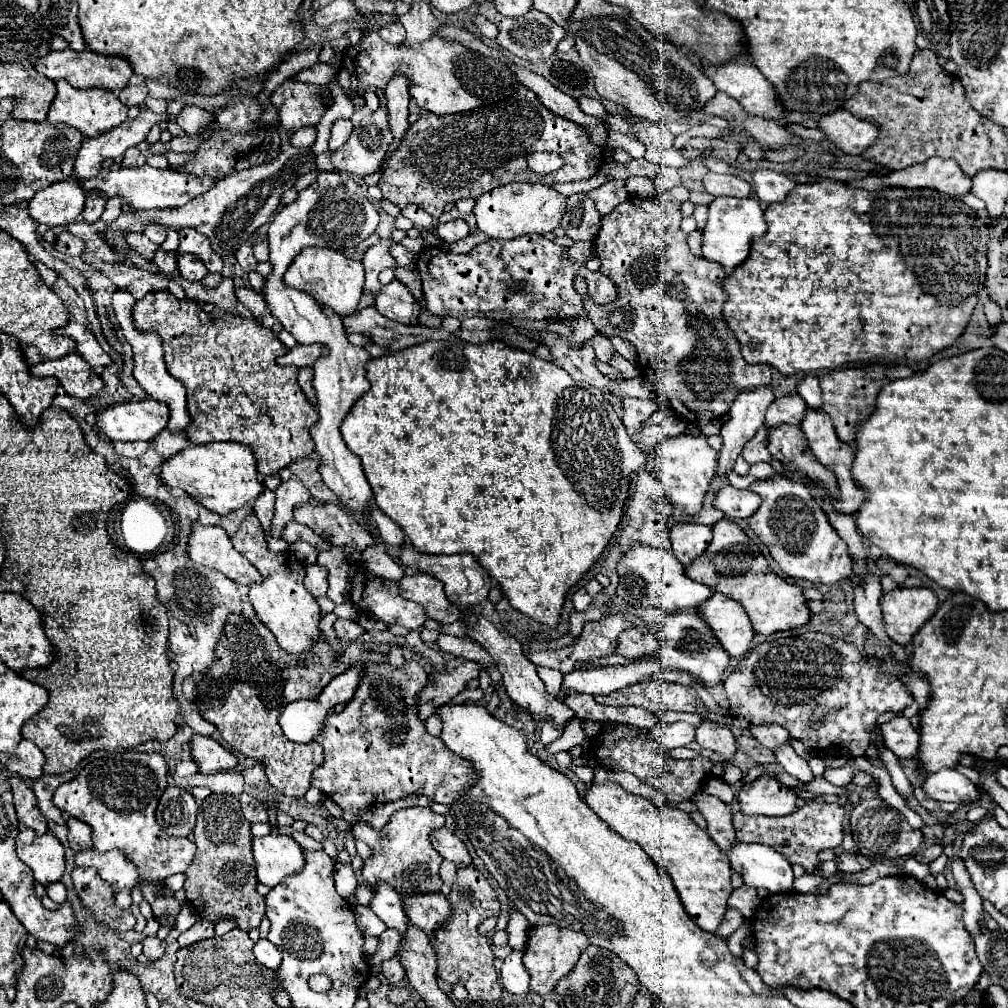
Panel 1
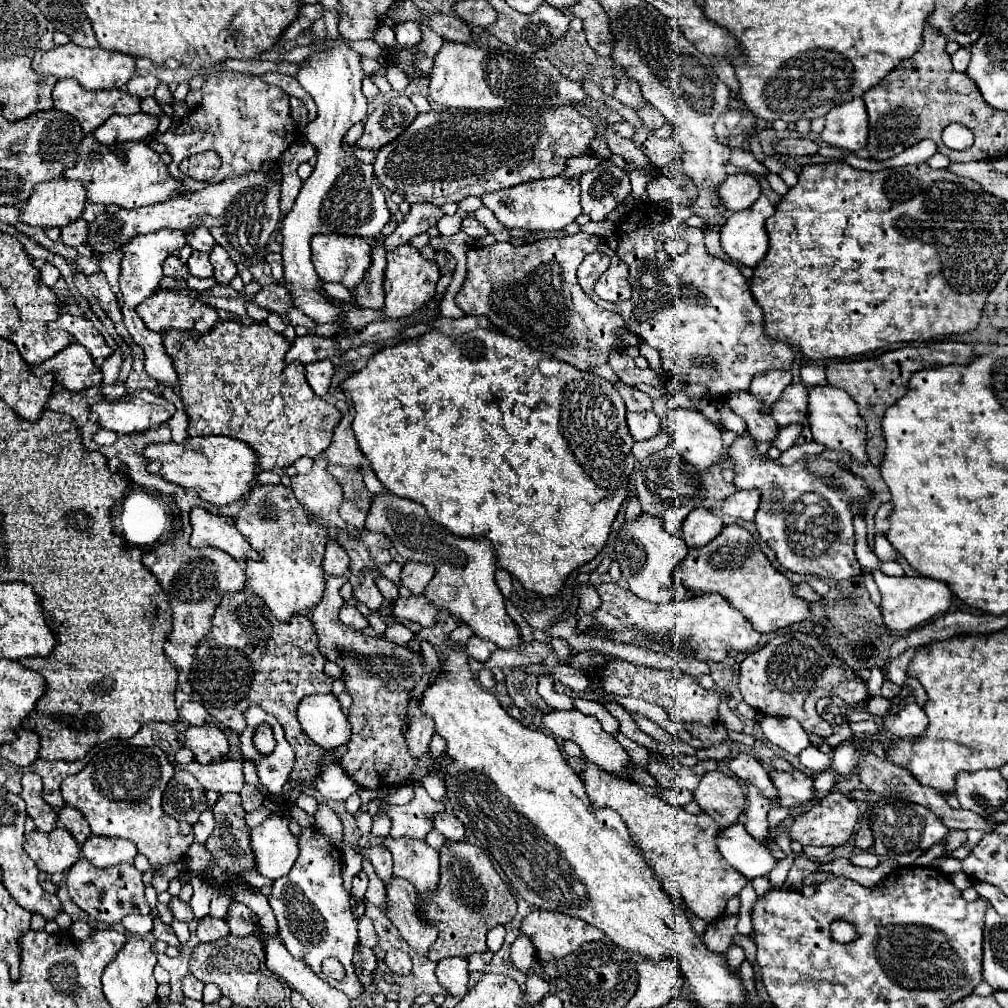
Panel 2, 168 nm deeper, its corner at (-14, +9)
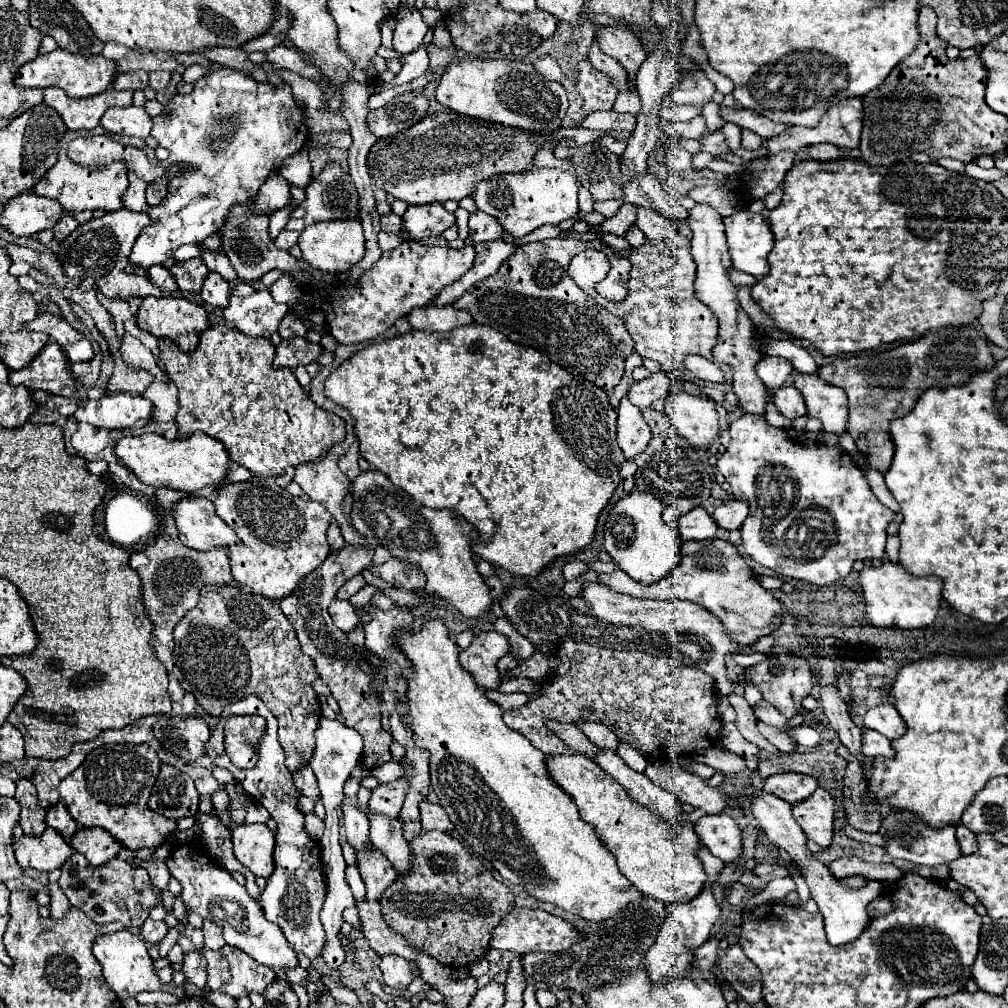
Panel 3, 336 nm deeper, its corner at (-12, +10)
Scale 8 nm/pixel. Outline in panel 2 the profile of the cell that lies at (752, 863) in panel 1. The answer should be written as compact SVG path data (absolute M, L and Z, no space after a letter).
M741 824L723 828L717 840L723 858L745 878L767 876L781 862L771 854L765 842L753 838Z

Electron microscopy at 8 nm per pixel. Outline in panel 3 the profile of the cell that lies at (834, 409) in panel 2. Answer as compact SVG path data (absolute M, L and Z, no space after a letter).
M803 373L793 377L793 385L805 399L807 415L821 419L825 431L835 435L847 431L847 397L843 389L821 381L819 375L809 377Z

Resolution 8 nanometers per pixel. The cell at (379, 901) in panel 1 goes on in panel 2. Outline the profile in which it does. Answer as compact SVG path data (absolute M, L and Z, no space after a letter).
M373 846L369 850L369 862L373 864L377 876L383 880L383 884L391 882L393 878L393 866L391 866L391 852L383 846Z

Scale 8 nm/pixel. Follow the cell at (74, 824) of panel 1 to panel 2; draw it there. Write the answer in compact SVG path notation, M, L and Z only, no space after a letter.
M65 806L61 810L59 822L73 834L73 838L79 844L83 844L91 836L91 828L87 826L87 818L83 818L83 814L79 814L79 810L75 810L73 806Z

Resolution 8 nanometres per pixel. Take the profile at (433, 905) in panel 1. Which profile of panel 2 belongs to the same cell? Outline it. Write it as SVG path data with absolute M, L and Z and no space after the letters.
M385 838L383 844L393 854L393 874L411 882L419 894L433 894L439 886L439 852L429 844L413 838Z

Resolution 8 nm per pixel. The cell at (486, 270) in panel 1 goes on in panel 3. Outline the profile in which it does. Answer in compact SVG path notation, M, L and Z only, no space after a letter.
M555 237L519 247L501 263L499 273L475 283L453 303L453 307L469 311L475 323L489 325L505 333L511 341L541 351L571 375L585 377L587 381L605 389L605 393L611 393L623 377L625 359L621 365L617 365L613 359L609 359L609 353L629 349L631 355L633 339L629 337L621 317L615 317L605 307L597 305L597 301L583 293L567 275L571 259L587 247L605 251L611 263L611 271L605 281L597 285L597 291L609 301L625 299L631 271L631 263L627 259L617 257L598 240L585 243L573 237Z

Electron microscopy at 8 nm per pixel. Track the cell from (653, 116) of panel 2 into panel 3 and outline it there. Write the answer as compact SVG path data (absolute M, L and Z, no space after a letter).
M599 27L597 29L597 43L603 53L617 59L623 69L635 79L637 69L647 57L641 39L625 27Z

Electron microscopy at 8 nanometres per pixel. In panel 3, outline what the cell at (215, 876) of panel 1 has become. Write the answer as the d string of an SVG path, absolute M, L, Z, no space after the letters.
M219 789L217 793L213 793L213 795L211 795L211 801L213 801L213 805L215 805L215 809L217 809L217 815L221 817L221 821L223 821L225 825L229 825L229 815L227 815L229 795L227 795L223 789Z

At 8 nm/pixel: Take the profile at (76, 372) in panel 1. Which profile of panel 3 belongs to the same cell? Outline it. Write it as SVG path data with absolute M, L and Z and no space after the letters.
M49 341L27 367L11 371L9 383L13 387L23 385L29 391L47 391L61 397L71 397L77 385L67 371L65 351L55 341Z

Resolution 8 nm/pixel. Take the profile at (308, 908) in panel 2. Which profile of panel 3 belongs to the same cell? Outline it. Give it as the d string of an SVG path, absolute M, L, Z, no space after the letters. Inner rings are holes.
M253 695L243 697L237 703L227 705L221 711L219 721L211 729L211 737L205 745L205 753L211 757L213 765L229 769L233 773L235 781L245 789L245 793L249 793L255 801L259 801L269 811L269 815L277 821L275 853L273 853L275 871L267 879L267 887L261 893L261 897L263 897L261 909L269 921L273 921L281 927L281 931L285 933L293 951L303 953L311 961L317 959L321 955L321 949L325 943L325 931L323 931L323 925L319 919L319 913L321 913L321 907L325 901L325 879L323 879L323 865L321 865L321 857L319 857L321 847L315 839L311 839L305 833L305 827L303 827L305 815L301 813L301 809L297 805L299 791L293 785L293 777L291 777L289 769L285 767L285 753L283 753L283 747L281 747L279 735L277 735L277 719L271 715L267 705L259 697L253 697ZM233 715L259 715L267 721L263 737L253 743L259 759L257 759L255 767L251 767L251 769L241 769L241 767L233 765L225 753L225 719L229 719Z

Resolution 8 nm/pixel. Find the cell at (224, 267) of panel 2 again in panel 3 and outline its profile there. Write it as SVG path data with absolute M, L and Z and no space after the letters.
M209 273L209 277L203 283L201 297L203 297L205 305L211 309L225 309L225 305L229 305L229 297L231 297L229 283L223 281L217 273Z

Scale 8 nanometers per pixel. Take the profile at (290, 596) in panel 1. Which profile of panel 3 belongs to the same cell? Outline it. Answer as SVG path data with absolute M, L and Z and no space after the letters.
M251 477L249 481L243 483L221 483L219 485L219 495L215 497L215 511L217 515L229 525L233 527L233 531L237 533L237 537L241 539L239 545L229 545L229 563L231 563L231 573L233 579L241 585L251 587L253 593L265 597L265 599L283 599L287 597L297 583L315 567L321 565L321 561L325 561L325 557L329 555L329 543L325 539L327 527L331 523L331 513L315 501L301 497L291 497L287 493L287 489L281 489L273 477Z

